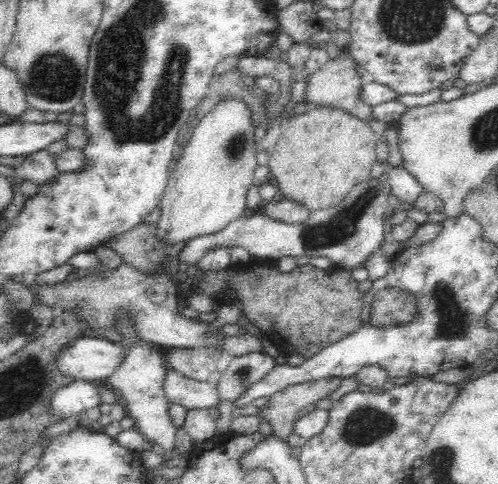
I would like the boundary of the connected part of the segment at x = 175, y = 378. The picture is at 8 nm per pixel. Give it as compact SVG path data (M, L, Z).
M170 368L164 376L162 389L170 403L180 404L187 410L217 407L220 397L213 381L192 380Z

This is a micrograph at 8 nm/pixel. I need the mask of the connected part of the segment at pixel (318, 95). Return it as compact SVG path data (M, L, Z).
M344 51L336 59L330 59L320 70L314 70L305 79L306 82L304 102L305 106L326 106L334 109L342 109L357 116L363 121L371 117L371 106L368 106L362 99L358 99L360 86L363 82L356 75L357 62L352 58L349 51Z

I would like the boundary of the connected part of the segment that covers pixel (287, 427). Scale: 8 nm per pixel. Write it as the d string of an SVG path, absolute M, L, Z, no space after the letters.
M340 377L292 384L269 396L266 404L260 406L256 416L270 424L278 438L286 439L293 432L294 416L308 404L328 396L341 383Z

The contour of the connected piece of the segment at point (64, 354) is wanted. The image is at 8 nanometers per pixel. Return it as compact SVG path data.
M85 334L64 348L54 360L56 369L70 380L101 382L126 357L122 344Z

